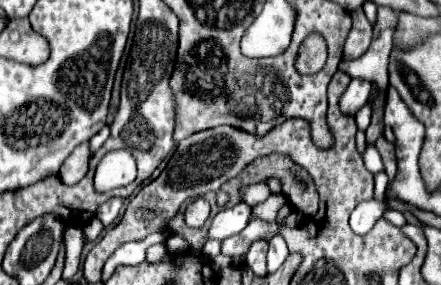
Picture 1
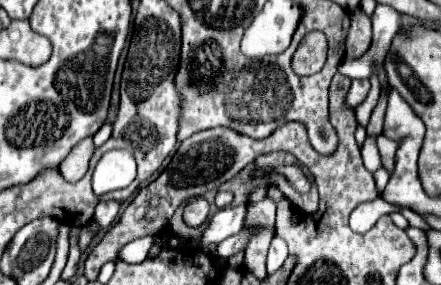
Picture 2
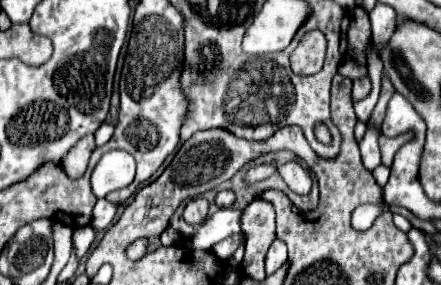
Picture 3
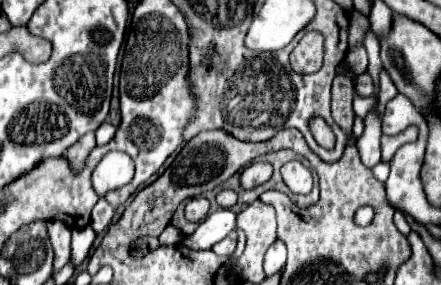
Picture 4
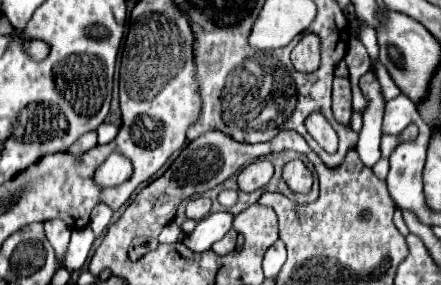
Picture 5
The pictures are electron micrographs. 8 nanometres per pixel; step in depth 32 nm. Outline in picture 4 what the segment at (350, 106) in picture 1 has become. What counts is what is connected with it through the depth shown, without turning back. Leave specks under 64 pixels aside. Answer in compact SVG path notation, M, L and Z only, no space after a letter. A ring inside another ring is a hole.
M362 74L358 80L356 80L356 90L360 96L368 98L368 96L374 96L374 82L370 78L370 74Z

